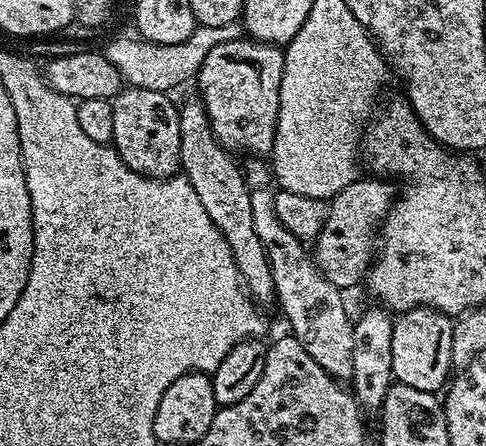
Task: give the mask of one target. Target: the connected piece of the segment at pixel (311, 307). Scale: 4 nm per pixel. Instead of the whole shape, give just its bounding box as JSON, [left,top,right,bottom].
[241,157,354,381]

